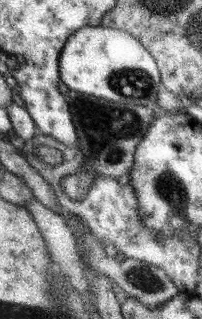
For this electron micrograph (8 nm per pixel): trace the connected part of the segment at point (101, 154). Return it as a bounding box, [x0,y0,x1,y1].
[60,91,156,201]

